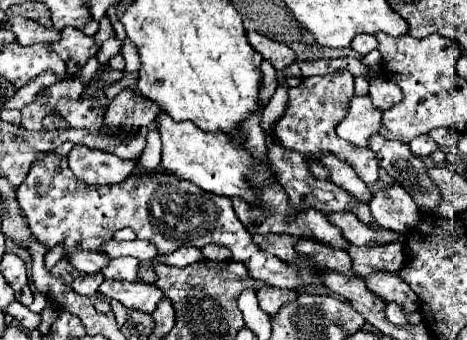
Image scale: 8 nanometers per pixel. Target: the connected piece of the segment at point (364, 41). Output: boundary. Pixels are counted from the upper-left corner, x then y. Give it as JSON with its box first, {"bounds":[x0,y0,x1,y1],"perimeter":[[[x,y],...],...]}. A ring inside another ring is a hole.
{"bounds":[352,34,378,54],"perimeter":[[[358,34],[358,36],[354,36],[354,40],[352,40],[352,48],[354,48],[356,52],[360,52],[360,54],[368,54],[368,52],[374,50],[376,46],[378,46],[378,42],[376,42],[376,38],[370,36],[370,34]]]}

